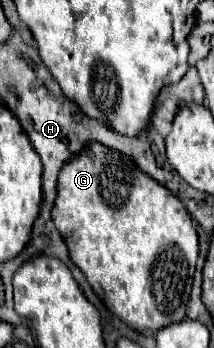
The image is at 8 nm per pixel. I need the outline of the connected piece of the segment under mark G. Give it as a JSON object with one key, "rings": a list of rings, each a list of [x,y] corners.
{"rings":[[[90,141],[60,169],[58,197],[52,207],[52,221],[60,229],[70,259],[82,269],[90,287],[106,307],[132,329],[158,331],[186,317],[190,287],[198,259],[198,233],[186,207],[164,185],[144,175],[124,153],[98,141]]]}

